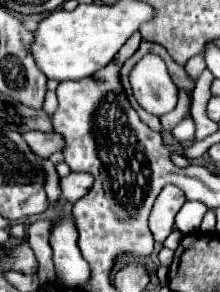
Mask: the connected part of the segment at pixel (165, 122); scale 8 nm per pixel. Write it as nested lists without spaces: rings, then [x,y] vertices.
[[[179,89],[179,103],[177,103],[177,107],[171,113],[167,113],[167,115],[163,115],[160,118],[162,130],[171,132],[181,120],[185,119],[189,115],[189,111],[191,111],[191,103],[193,101],[191,101],[189,89]]]

